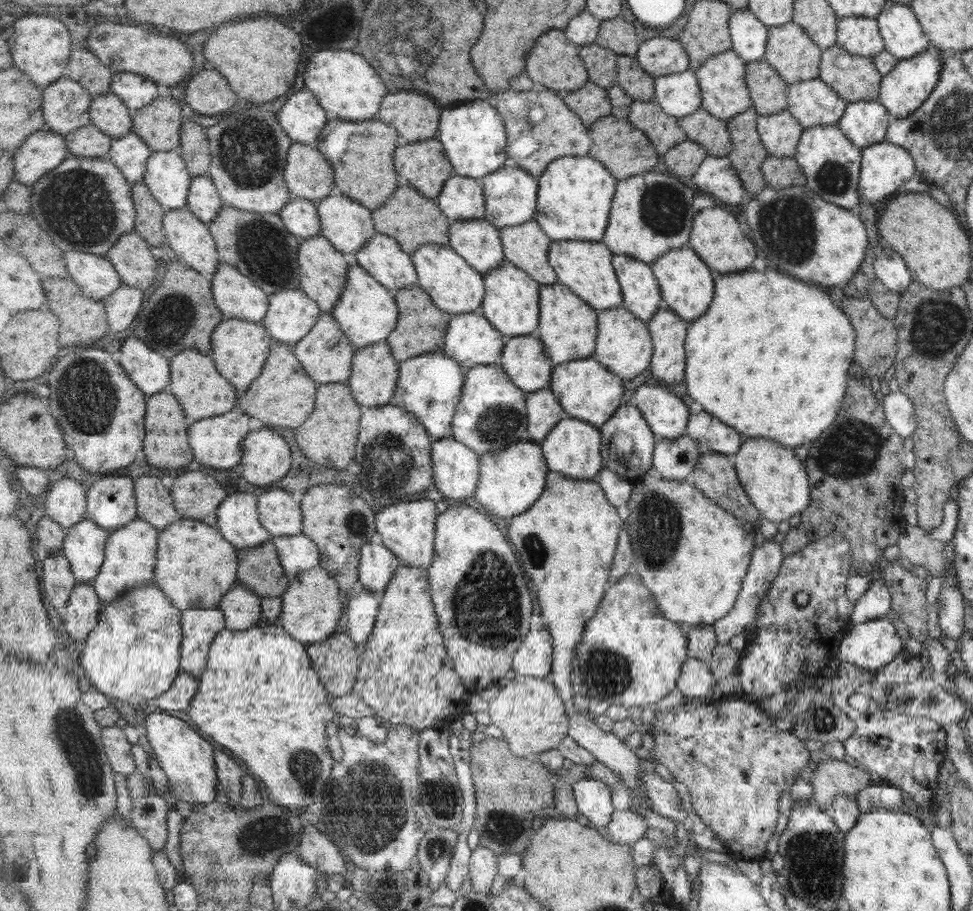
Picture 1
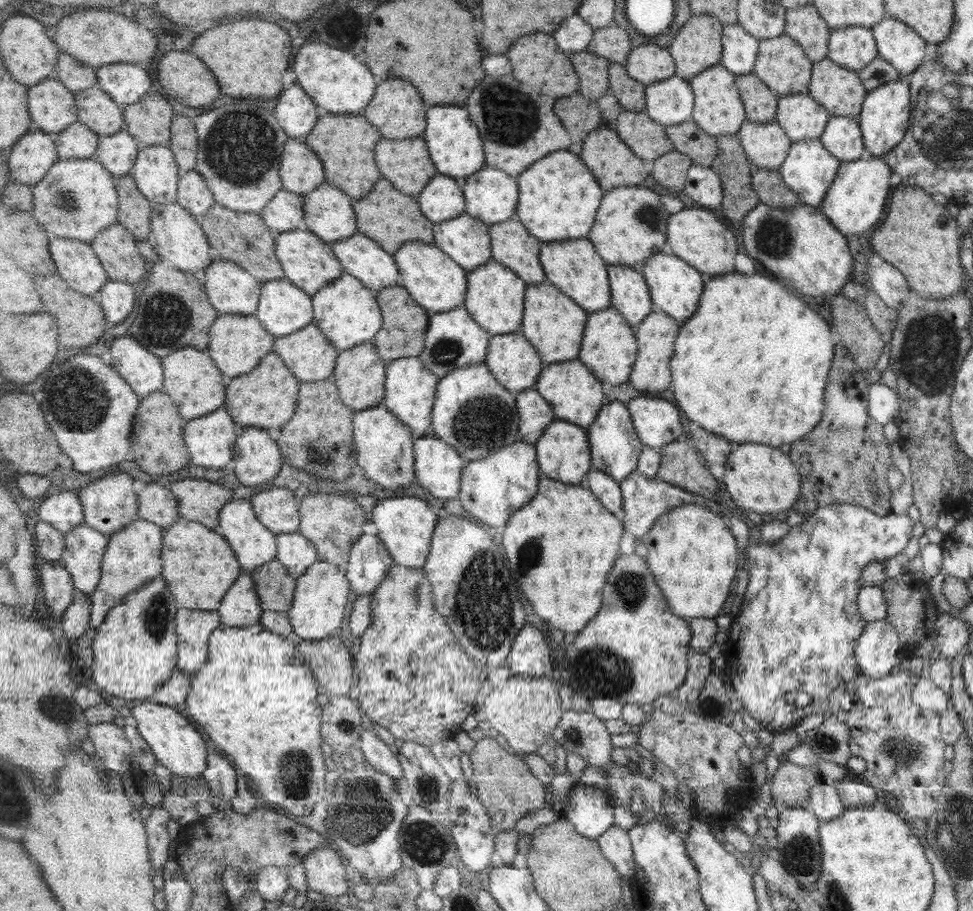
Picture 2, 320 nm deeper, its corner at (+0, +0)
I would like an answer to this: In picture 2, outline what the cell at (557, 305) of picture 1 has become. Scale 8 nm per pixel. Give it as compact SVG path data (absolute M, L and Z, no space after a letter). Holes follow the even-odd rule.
M551 282L528 285L521 332L533 343L545 364L577 359L584 341L588 313Z

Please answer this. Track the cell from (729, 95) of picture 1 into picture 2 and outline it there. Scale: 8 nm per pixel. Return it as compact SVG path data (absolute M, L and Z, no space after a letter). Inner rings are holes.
M719 64L693 77L690 82L696 93L696 108L693 113L693 120L705 132L714 137L719 138L725 134L738 134L748 117L744 99L741 98L740 89L736 85L736 75Z

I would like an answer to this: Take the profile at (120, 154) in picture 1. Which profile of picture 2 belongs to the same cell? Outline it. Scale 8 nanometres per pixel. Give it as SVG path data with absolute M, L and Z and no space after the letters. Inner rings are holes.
M121 130L117 134L102 135L100 148L91 159L108 167L116 177L127 175L136 165L141 146L129 131Z

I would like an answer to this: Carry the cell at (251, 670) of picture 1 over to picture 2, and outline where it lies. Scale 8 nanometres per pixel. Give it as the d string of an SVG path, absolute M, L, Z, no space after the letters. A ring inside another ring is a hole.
M262 622L259 625L248 627L227 626L221 623L220 628L212 632L208 661L203 668L197 671L197 674L193 674L192 680L193 690L191 690L189 698L185 701L184 707L184 711L189 714L188 717L195 720L199 726L203 726L203 730L209 734L209 738L213 742L217 742L219 748L231 758L233 766L237 770L243 770L257 784L258 793L261 794L264 804L280 807L290 815L308 817L313 812L313 806L317 802L326 799L327 788L325 786L327 786L327 782L325 782L325 776L327 776L328 767L325 764L323 750L321 749L321 744L323 744L323 736L321 736L323 718L321 718L321 712L323 710L321 710L319 700L317 700L319 698L318 682L315 682L312 668L307 664L304 655L298 649L297 640L293 637L281 636L276 631L269 630L267 626L263 626Z

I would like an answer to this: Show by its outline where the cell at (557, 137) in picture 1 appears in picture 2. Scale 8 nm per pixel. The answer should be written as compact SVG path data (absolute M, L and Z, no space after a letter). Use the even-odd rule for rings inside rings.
M487 76L469 95L466 107L480 127L484 139L487 166L518 177L529 166L555 151L567 151L572 145L564 122L555 111L555 97L537 92L514 76Z

